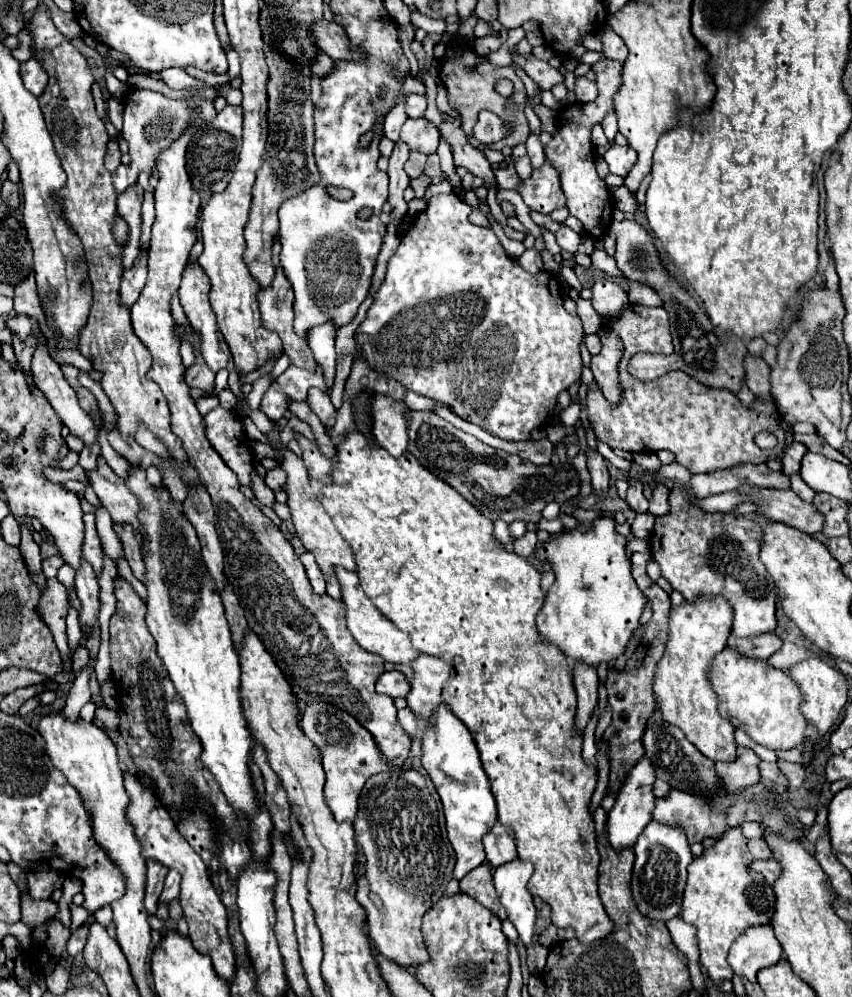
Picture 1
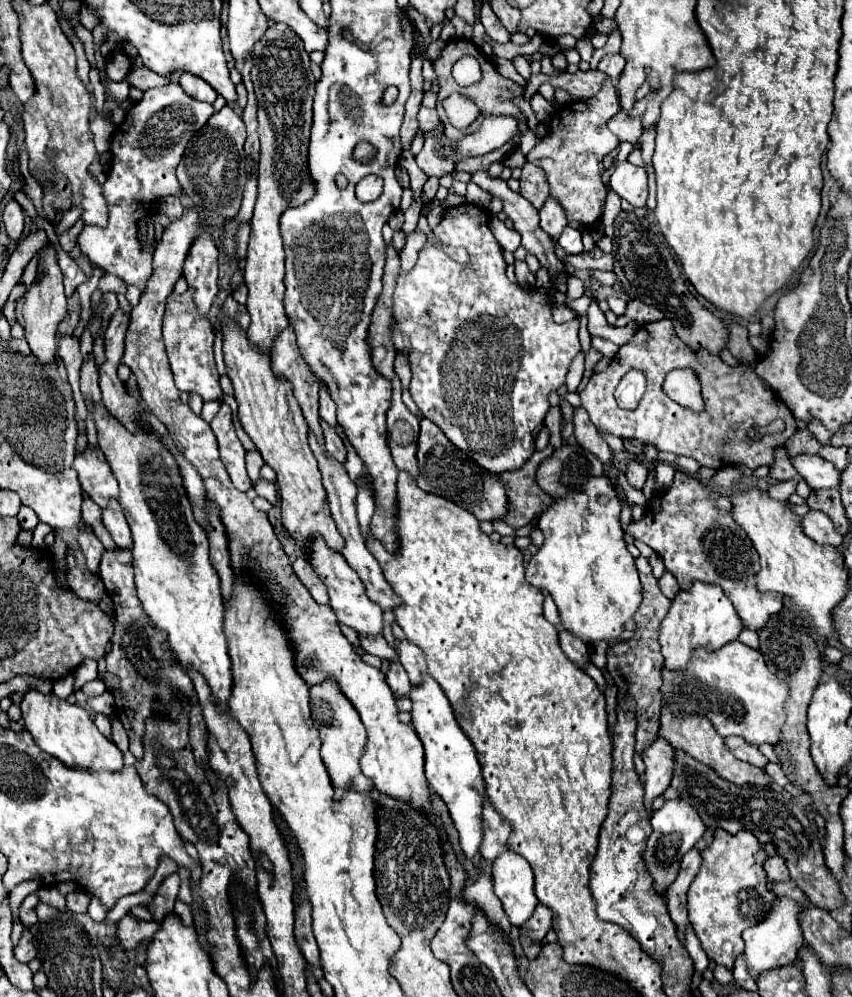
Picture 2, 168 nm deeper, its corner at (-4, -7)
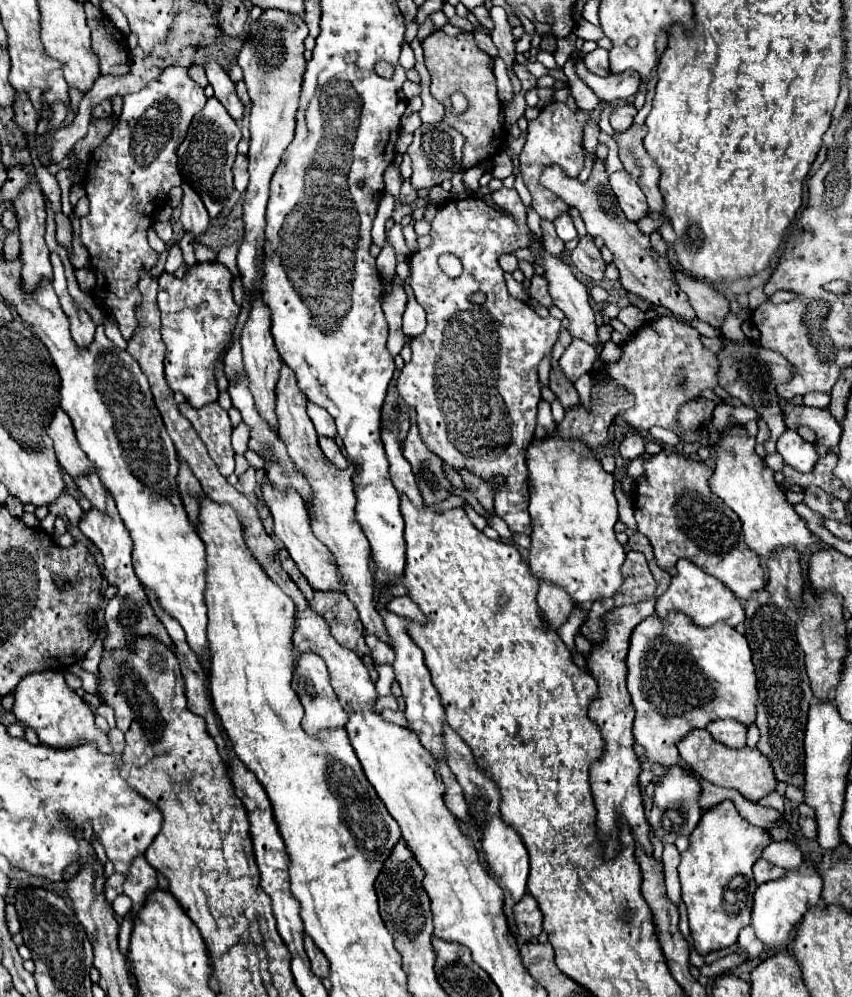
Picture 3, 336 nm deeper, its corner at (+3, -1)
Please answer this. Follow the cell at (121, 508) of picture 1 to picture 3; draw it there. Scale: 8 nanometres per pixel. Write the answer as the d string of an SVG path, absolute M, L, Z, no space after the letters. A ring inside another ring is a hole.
M61 408L53 412L53 420L49 422L49 438L53 440L53 448L59 464L67 470L69 476L77 478L81 474L95 472L93 464L89 462L89 458L85 456L85 452L79 448L75 440L69 416Z

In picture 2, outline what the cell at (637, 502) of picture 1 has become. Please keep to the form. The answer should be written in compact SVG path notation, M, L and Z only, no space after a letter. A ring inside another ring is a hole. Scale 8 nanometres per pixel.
M630 462L628 464L628 470L626 470L626 480L632 488L636 490L642 490L644 482L646 482L646 476L648 476L648 468L642 464L642 462Z

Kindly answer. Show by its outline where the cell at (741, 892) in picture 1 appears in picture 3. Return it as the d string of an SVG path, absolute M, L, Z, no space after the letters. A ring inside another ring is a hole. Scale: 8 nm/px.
M717 804L713 812L701 816L697 828L689 834L689 848L681 852L679 880L695 950L701 956L735 944L739 930L749 924L757 888L751 868L769 842L771 836L743 820L735 804Z

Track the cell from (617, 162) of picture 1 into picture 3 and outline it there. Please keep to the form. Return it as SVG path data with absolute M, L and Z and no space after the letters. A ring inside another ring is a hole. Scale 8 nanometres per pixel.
M625 170L611 174L609 182L611 182L611 188L613 188L617 202L623 210L623 214L627 216L627 220L639 222L641 218L645 218L647 200L645 200L645 194L641 192L641 188L637 186L637 182Z

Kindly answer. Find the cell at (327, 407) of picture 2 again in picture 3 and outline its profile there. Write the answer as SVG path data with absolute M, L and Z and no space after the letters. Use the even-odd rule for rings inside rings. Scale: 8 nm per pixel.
M313 402L307 404L307 414L315 424L315 430L319 436L327 436L327 438L335 438L337 436L336 425L333 416L329 416L329 412Z

